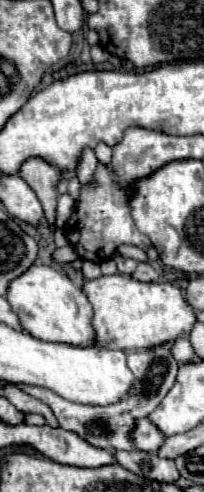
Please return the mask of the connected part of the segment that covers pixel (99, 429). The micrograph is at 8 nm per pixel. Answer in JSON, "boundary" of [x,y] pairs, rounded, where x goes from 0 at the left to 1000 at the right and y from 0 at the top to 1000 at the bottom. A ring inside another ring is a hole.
{"boundary":[[[809,695],[779,703],[750,703],[730,711],[672,711],[672,715],[632,715],[623,724],[623,740],[662,760],[662,780],[642,789],[642,797],[574,821],[544,825],[417,825],[417,821],[368,821],[338,813],[309,813],[299,805],[279,805],[270,797],[230,793],[230,789],[191,789],[191,785],[132,785],[132,780],[83,780],[83,789],[103,789],[113,797],[132,797],[142,805],[211,813],[221,821],[240,821],[240,829],[260,833],[260,841],[289,854],[289,866],[368,878],[377,886],[397,886],[417,898],[456,902],[466,911],[515,911],[515,915],[642,915],[642,866],[662,862],[672,850],[711,850],[730,846],[809,809],[809,801],[848,789],[858,780],[858,764],[877,752],[877,736],[848,728],[838,720],[838,703],[848,695]]]}

